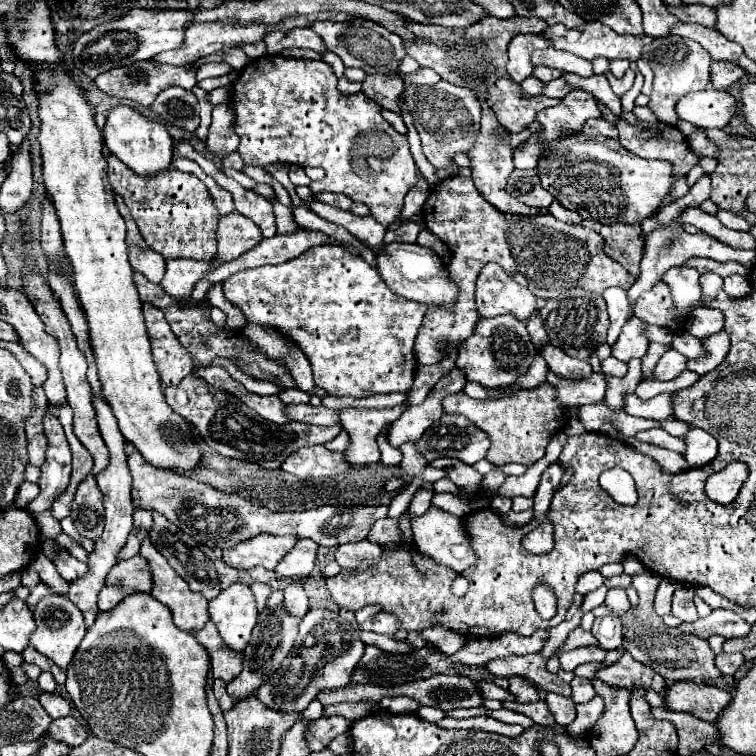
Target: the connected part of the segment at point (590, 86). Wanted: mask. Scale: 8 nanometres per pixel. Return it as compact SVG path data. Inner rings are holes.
M564 73L562 79L566 79L568 83L568 89L570 91L576 91L576 89L582 89L582 91L588 91L592 93L600 103L604 103L614 115L620 115L622 109L620 109L620 99L612 93L610 85L608 85L608 79L604 75L592 75L588 79L584 77L578 77L574 73Z

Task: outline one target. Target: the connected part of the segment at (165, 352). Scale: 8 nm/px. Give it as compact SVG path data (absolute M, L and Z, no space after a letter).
M144 305L144 317L146 317L146 329L152 345L152 359L158 369L160 381L164 387L178 385L188 373L192 373L192 357L176 335L172 333L166 317L158 311L154 305Z

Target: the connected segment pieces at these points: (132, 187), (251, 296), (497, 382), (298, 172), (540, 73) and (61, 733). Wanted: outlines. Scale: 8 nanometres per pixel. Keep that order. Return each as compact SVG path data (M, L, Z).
M114 155L106 157L108 179L114 193L122 195L132 217L150 249L164 259L200 259L210 261L216 253L216 230L220 215L214 207L204 183L176 169L164 169L152 177L144 177L128 169Z
M338 245L310 247L308 251L304 251L304 255L296 257L288 263L282 263L280 267L264 265L264 267L258 267L258 269L252 269L252 271L242 271L240 275L232 275L232 279L224 281L224 295L244 311L248 323L274 327L274 329L280 329L282 333L290 335L290 339L308 357L308 361L312 365L312 373L314 373L314 383L320 389L324 389L328 395L334 395L334 397L366 397L366 395L376 395L376 393L406 393L406 391L410 391L412 381L414 381L414 373L416 373L416 367L418 367L416 357L414 357L414 349L412 349L414 347L414 337L416 337L416 333L422 325L422 319L424 319L424 313L426 313L428 305L400 299L398 295L388 291L384 287L384 281L380 279L378 271L374 267L370 267L360 255L350 253L346 247L338 247Z
M504 313L492 319L480 319L474 335L460 347L456 367L460 367L468 381L476 381L484 387L506 387L514 385L520 375L528 369L536 355L536 347L526 331L526 323L516 319L512 313Z
M292 165L288 177L290 177L290 181L292 181L296 187L298 187L298 185L310 185L310 183L312 183L310 177L304 173L304 169L302 169L300 165Z
M534 67L534 73L532 73L536 79L540 79L542 83L548 83L552 79L558 79L562 75L562 71L556 71L556 69L550 69L550 67Z
M68 715L60 721L52 721L50 729L48 729L48 735L68 743L70 747L78 747L80 743L84 743L84 739L88 739L86 729L72 715Z

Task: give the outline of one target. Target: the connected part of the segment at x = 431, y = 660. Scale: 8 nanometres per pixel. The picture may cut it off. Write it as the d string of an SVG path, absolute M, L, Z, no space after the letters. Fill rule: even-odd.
M366 647L362 659L358 661L356 669L352 671L352 681L350 685L356 683L372 683L372 685L382 685L382 687L394 687L394 685L402 685L408 681L416 681L416 679L428 679L432 675L468 675L472 679L480 679L480 681L492 681L504 689L508 689L508 679L502 677L494 677L492 673L486 671L486 667L464 667L464 665L454 665L448 659L438 657L438 653L430 651L430 649L414 649L410 653L404 655L396 655L396 653L384 653L376 647Z

